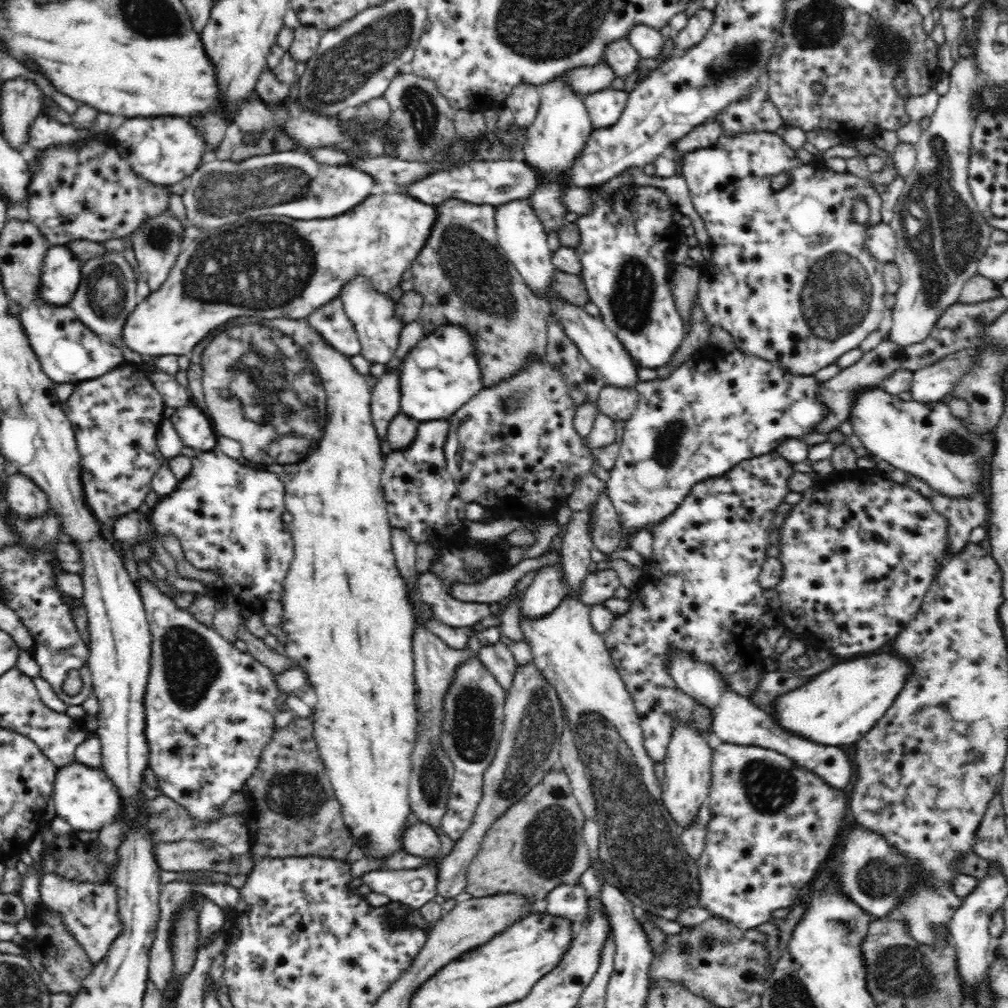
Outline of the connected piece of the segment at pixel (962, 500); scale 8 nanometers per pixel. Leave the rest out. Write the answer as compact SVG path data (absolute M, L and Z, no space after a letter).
M978 489L967 497L946 497L938 491L929 498L932 508L948 519L947 556L954 556L970 543L970 532L976 526L986 527L986 498Z

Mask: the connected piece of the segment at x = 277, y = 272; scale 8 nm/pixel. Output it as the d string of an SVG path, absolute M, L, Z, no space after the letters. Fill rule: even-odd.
M393 193L382 194L382 196L368 196L364 200L364 204L358 204L350 212L346 212L342 216L336 216L336 218L324 218L324 220L294 220L288 218L288 216L264 215L259 217L241 217L239 221L230 222L229 224L218 226L218 228L204 228L196 240L184 240L182 242L182 250L174 266L170 269L168 278L164 281L164 284L156 292L151 292L144 300L140 300L136 308L128 314L126 326L124 326L122 332L122 336L124 336L122 340L124 340L126 346L130 346L134 352L141 354L144 359L166 355L190 355L190 352L194 350L196 344L200 340L204 340L212 330L216 330L218 326L222 326L228 320L238 318L238 316L266 318L266 320L272 320L272 318L290 318L290 320L306 318L308 314L312 314L312 310L316 310L320 306L323 307L324 304L328 304L328 302L334 300L336 296L340 296L340 290L354 276L365 276L370 281L371 287L374 290L387 294L388 290L392 290L392 288L401 284L402 274L404 274L405 270L411 268L411 264L416 260L416 256L422 252L422 248L426 245L428 238L431 236L431 231L436 225L436 218L438 216L436 216L436 207L434 205L424 204L424 202L412 198L407 193Z

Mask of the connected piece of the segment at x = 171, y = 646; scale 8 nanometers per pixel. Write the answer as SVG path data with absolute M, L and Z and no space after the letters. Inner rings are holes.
M142 577L138 582L135 582L135 586L138 588L140 597L142 598L145 614L149 622L149 630L152 634L150 672L144 694L144 707L146 712L144 735L146 735L146 741L148 741L148 764L152 772L156 774L156 787L158 787L161 794L168 795L168 798L186 808L188 815L196 819L197 823L215 821L223 815L221 810L228 798L238 790L244 791L247 780L252 776L256 767L258 767L263 748L267 745L271 736L275 734L274 720L276 720L276 716L280 712L280 709L276 705L276 698L281 693L279 685L275 683L276 674L249 652L240 652L232 642L226 641L213 628L208 628L205 624L194 619L192 614L178 608L173 600L174 598L166 596L150 580Z

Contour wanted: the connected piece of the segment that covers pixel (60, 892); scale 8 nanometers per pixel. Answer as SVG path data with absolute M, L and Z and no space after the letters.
M44 873L39 882L39 893L44 905L62 915L66 929L76 937L92 964L102 960L110 950L111 942L123 931L117 908L117 892L113 881L75 882L60 878L54 873Z

